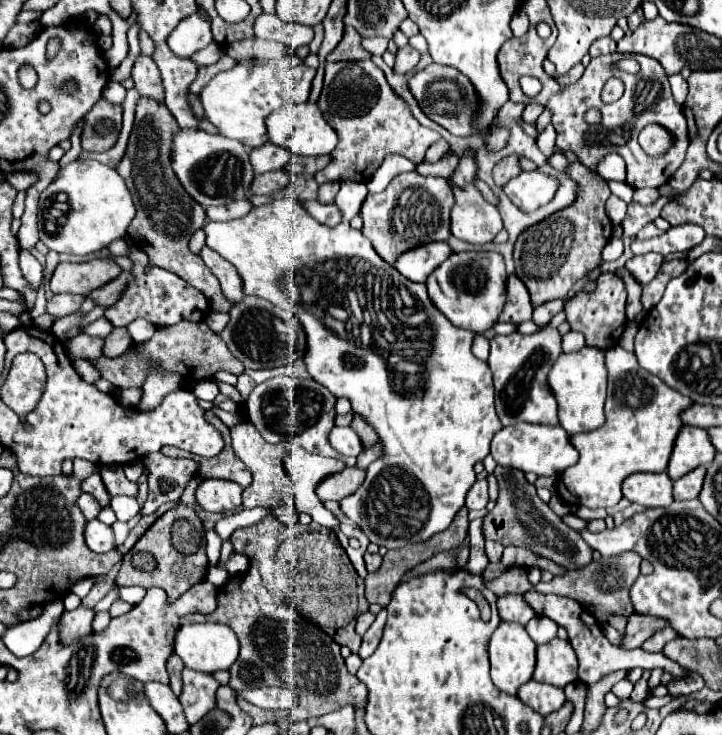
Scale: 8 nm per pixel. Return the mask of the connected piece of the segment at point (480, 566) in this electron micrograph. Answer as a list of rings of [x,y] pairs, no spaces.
[[[474,518],[468,528],[470,536],[470,556],[468,564],[462,568],[468,574],[482,574],[488,566],[488,558],[484,554],[484,536],[482,536],[482,518]]]

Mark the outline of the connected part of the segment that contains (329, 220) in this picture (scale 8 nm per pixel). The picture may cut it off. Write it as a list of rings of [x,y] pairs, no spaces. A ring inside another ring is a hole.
[[[304,202],[304,208],[308,210],[308,214],[318,220],[320,224],[326,226],[336,226],[342,220],[340,210],[336,208],[336,204],[320,204],[320,202]]]

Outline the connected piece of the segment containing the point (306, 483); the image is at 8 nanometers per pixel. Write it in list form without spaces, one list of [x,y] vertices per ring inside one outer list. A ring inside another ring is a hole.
[[[294,446],[284,460],[284,468],[292,480],[298,512],[310,514],[316,524],[322,524],[326,528],[338,528],[338,518],[322,506],[314,490],[320,480],[324,480],[332,472],[342,470],[344,464],[340,460],[316,456],[302,450],[300,446]]]

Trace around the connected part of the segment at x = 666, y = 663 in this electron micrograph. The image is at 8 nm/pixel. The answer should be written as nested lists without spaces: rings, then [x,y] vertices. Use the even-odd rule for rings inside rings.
[[[530,590],[524,594],[524,600],[532,606],[532,610],[536,614],[548,616],[552,620],[558,622],[558,626],[568,630],[568,640],[578,656],[578,680],[586,682],[586,684],[594,684],[600,678],[604,678],[604,674],[612,674],[616,670],[632,670],[632,668],[642,668],[642,670],[652,670],[652,668],[662,668],[674,676],[686,676],[688,672],[678,666],[676,662],[670,662],[670,658],[666,658],[662,652],[652,654],[652,652],[644,652],[642,648],[634,648],[634,650],[622,650],[614,644],[610,644],[604,634],[600,624],[596,622],[594,614],[588,612],[584,606],[580,606],[580,602],[572,600],[572,598],[564,598],[564,596],[556,596],[556,594],[540,594],[536,590]]]

